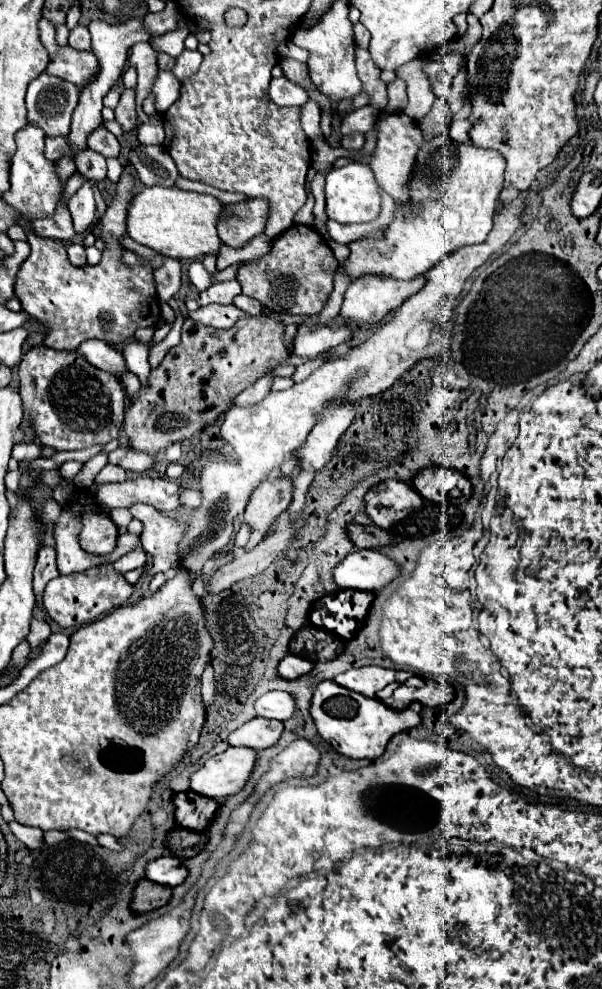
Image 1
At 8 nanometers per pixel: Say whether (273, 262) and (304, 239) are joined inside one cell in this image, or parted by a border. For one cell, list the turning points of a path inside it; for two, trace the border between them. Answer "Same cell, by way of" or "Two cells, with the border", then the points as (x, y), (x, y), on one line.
Same cell, by way of (288, 250)

